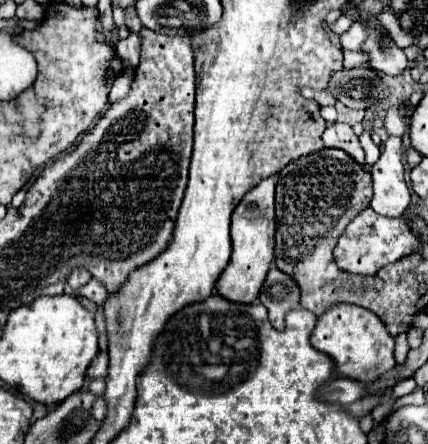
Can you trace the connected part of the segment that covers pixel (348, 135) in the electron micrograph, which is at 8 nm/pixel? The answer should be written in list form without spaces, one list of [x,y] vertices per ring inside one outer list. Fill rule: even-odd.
[[[335,122],[335,124],[327,126],[327,130],[323,132],[323,142],[329,148],[341,148],[341,150],[345,150],[359,164],[365,164],[365,152],[363,152],[363,148],[359,144],[357,134],[353,132],[353,128],[349,124]]]

